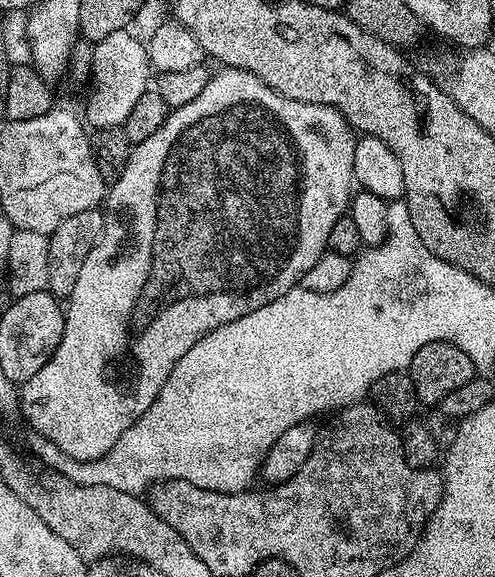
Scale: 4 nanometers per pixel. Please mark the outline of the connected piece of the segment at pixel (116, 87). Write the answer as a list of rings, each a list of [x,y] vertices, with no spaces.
[[[114,31],[114,35],[106,35],[106,39],[95,42],[92,45],[92,90],[88,93],[87,124],[93,130],[123,126],[134,103],[138,103],[140,96],[150,87],[148,73],[150,74],[150,66],[145,42],[141,38],[139,41],[132,31]]]

